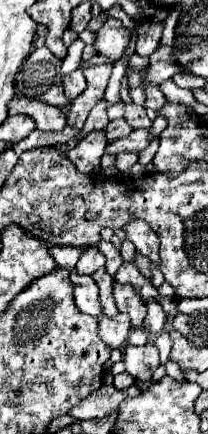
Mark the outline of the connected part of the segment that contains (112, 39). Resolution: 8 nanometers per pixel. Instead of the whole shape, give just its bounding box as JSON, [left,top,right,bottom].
[93,17,129,59]

